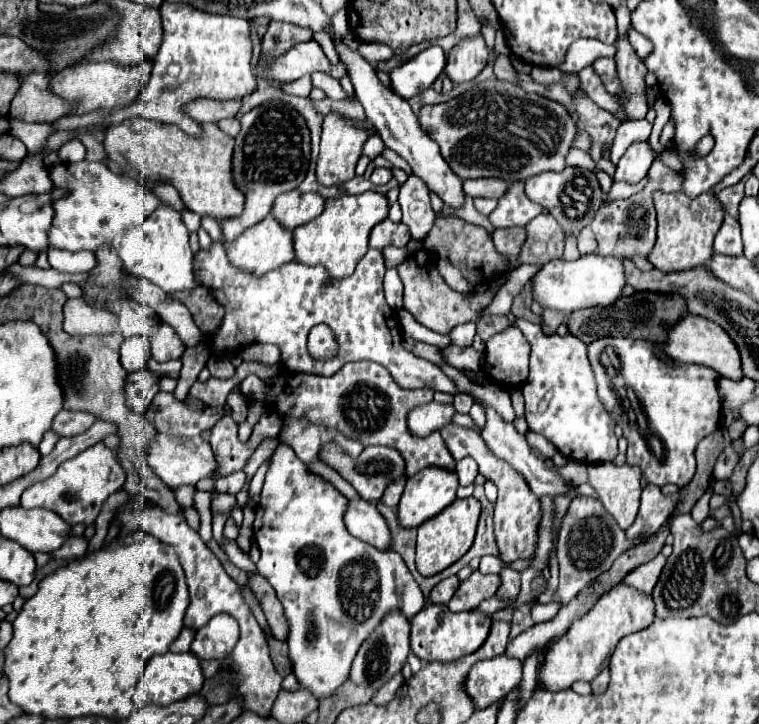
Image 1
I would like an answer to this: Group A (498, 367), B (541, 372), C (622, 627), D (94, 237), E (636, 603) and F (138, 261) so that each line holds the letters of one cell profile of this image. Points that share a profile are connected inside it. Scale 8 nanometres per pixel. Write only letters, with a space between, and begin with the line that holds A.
A
B
C E
D
F

